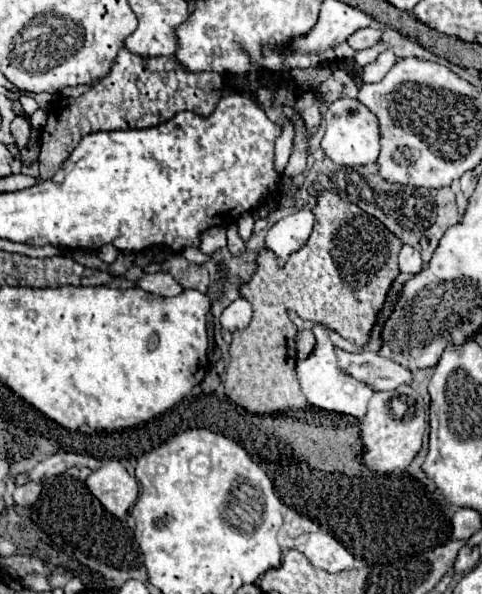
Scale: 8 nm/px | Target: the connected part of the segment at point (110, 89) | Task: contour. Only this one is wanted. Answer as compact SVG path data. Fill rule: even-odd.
M121 49L119 51L119 55L117 55L117 59L113 61L113 65L111 65L111 71L109 71L109 75L107 77L103 77L101 81L97 81L97 83L93 83L93 87L87 91L87 93L83 93L81 97L77 97L77 99L61 99L61 101L57 101L55 105L53 105L53 109L49 111L49 119L47 119L47 125L43 127L43 131L41 131L41 153L39 153L39 175L41 175L41 179L49 179L49 177L53 177L53 173L57 173L59 171L59 167L61 167L61 163L69 157L69 153L77 147L77 143L79 143L79 139L81 139L81 135L87 135L87 133L95 133L95 131L119 131L119 129L145 129L145 127L155 127L155 125L161 125L161 123L165 123L167 119L171 119L175 113L179 113L179 111L193 111L193 113L197 113L197 115L201 115L201 117L207 117L207 115L211 115L213 113L213 109L215 109L215 103L219 103L219 99L221 99L221 89L223 89L223 79L221 79L221 75L219 73L189 73L189 71L185 71L183 69L183 65L181 63L177 63L175 61L175 57L171 55L171 57L137 57L135 53L129 53L127 49ZM211 75L217 75L217 101L215 101L215 97L211 95L211 91L209 91L209 95L207 95L207 85L211 87L213 85L213 81L211 81Z

